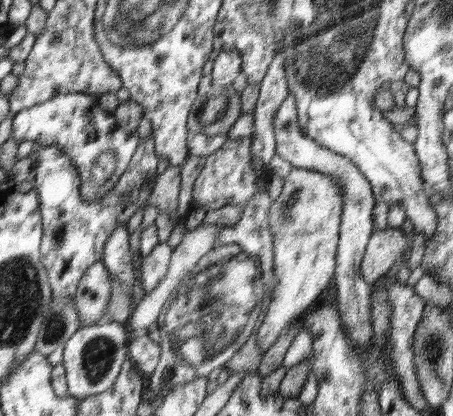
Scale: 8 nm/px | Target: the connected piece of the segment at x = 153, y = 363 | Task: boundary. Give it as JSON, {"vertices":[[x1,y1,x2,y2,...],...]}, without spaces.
{"vertices":[[138,329,131,334,131,356,132,362,146,375,150,376,157,365,161,356,161,348,148,337,147,329]]}

